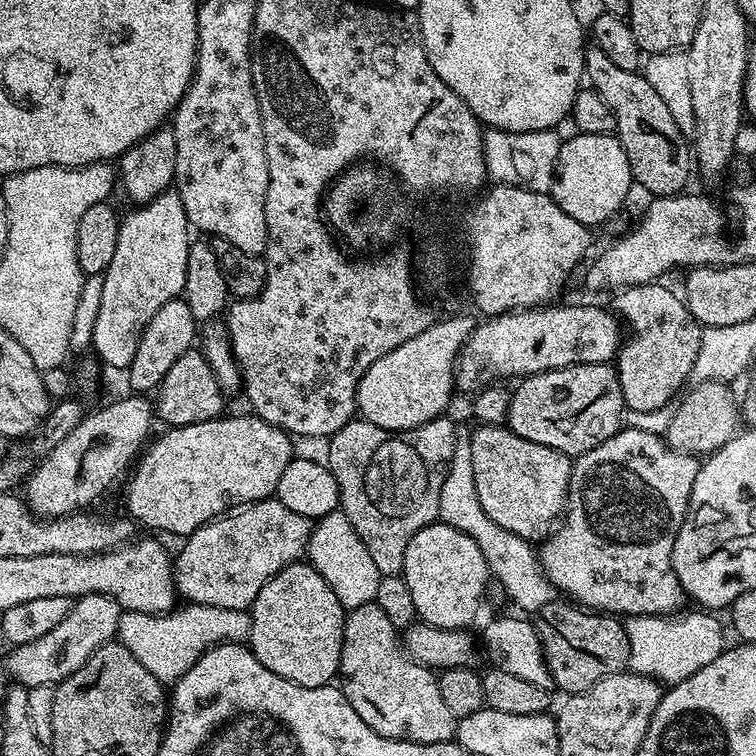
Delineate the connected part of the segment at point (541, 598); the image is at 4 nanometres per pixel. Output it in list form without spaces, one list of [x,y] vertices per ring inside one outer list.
[[[457,431],[454,454],[442,482],[439,519],[469,536],[478,550],[482,550],[482,558],[486,558],[491,579],[497,580],[501,590],[512,599],[512,604],[516,607],[513,609],[524,614],[534,614],[551,600],[557,599],[557,590],[546,578],[533,545],[518,534],[510,534],[510,530],[502,530],[498,522],[490,522],[490,514],[482,510],[482,502],[478,502],[478,490],[474,490],[474,470],[470,462],[471,441],[472,437],[467,431]]]

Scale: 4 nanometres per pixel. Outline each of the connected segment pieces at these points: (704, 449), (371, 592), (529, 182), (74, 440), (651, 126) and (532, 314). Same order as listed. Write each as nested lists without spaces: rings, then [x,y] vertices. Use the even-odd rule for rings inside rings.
[[[722,381],[693,383],[679,397],[679,400],[681,399],[680,405],[678,405],[678,400],[675,407],[671,409],[666,431],[669,446],[679,452],[688,452],[697,458],[704,458],[713,452],[717,452],[726,442],[730,442],[738,432],[736,420],[741,419],[738,396],[737,394],[735,396],[731,390],[732,388]]]
[[[339,509],[328,513],[319,519],[312,529],[308,539],[307,559],[326,579],[335,597],[346,610],[371,604],[375,601],[380,581],[378,566],[371,560],[369,550],[359,538],[357,532],[350,526],[349,519]]]
[[[488,128],[484,133],[484,157],[489,177],[498,184],[509,184],[531,192],[551,193],[562,143],[562,136],[558,133],[551,128],[537,132],[507,132]]]
[[[131,394],[125,400],[106,404],[97,412],[89,411],[84,420],[37,463],[40,465],[28,480],[26,495],[26,503],[37,518],[58,520],[73,512],[91,509],[91,504],[120,475],[123,477],[129,465],[141,455],[149,439],[148,431],[154,425],[153,401],[140,394]]]
[[[594,46],[584,49],[584,75],[587,83],[614,110],[616,119],[615,137],[622,150],[626,150],[626,162],[630,162],[632,179],[653,197],[674,196],[685,191],[688,175],[694,172],[694,156],[685,133],[678,130],[678,122],[670,115],[670,109],[662,97],[654,91],[654,86],[639,71],[622,70],[614,66],[602,50]]]
[[[556,302],[551,306],[537,306],[527,310],[509,312],[503,316],[489,316],[477,323],[472,336],[465,342],[456,358],[456,388],[459,391],[475,393],[489,382],[499,381],[499,376],[523,378],[551,368],[565,368],[575,364],[612,364],[620,352],[622,324],[615,312],[596,304],[564,304]]]

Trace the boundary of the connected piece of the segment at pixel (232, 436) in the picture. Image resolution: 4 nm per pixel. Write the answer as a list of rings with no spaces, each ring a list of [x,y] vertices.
[[[225,414],[216,417],[215,420],[207,420],[206,422],[198,422],[197,424],[187,424],[181,428],[168,428],[164,433],[157,438],[153,439],[147,445],[146,451],[135,461],[134,467],[131,469],[128,480],[128,512],[127,515],[133,521],[145,524],[148,528],[157,528],[160,532],[173,532],[174,535],[180,536],[179,538],[186,538],[194,530],[198,530],[204,524],[209,524],[211,520],[215,520],[218,516],[223,516],[233,510],[239,509],[246,504],[254,504],[257,500],[269,499],[277,491],[277,486],[282,472],[286,469],[289,462],[294,457],[292,451],[293,437],[289,433],[284,432],[278,426],[274,426],[270,422],[266,422],[260,416],[255,414],[247,414],[248,416],[231,416]]]

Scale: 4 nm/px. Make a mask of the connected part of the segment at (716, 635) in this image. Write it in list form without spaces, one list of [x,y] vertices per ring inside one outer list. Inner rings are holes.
[[[704,610],[695,611],[671,616],[627,617],[624,629],[630,642],[628,668],[659,680],[661,685],[671,686],[698,674],[702,666],[710,666],[725,650],[724,628],[712,617],[715,615]]]

